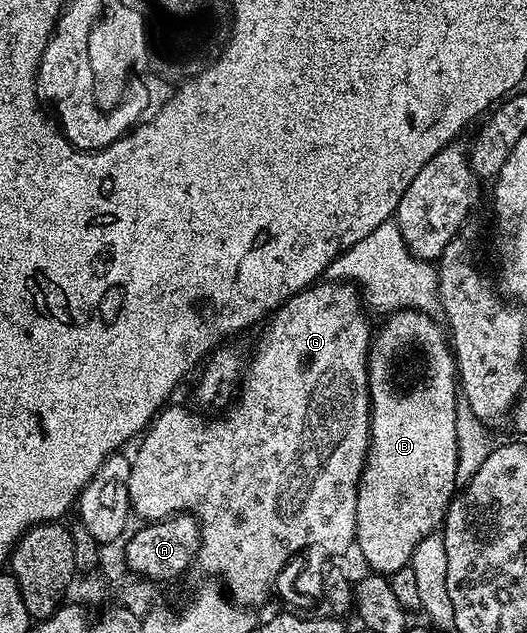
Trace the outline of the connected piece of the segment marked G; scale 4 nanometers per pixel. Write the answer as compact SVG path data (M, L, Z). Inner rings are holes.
M329 281L314 283L308 289L302 289L268 318L264 326L266 329L257 341L257 350L250 361L248 358L239 392L232 404L222 412L226 412L222 417L200 417L181 405L170 404L153 418L140 438L142 441L137 454L132 454L129 480L129 504L132 512L136 516L138 513L142 517L140 520L145 523L163 521L167 517L178 515L195 517L199 526L196 568L221 577L220 584L239 606L256 607L255 605L263 604L268 599L269 592L274 592L277 577L290 559L297 554L304 554L313 545L325 548L329 555L345 553L349 548L354 548L357 540L357 488L361 482L361 473L365 469L365 457L369 454L368 363L369 348L375 332L374 326L369 326L369 317L361 307L363 308L362 294L357 285L352 283Z

